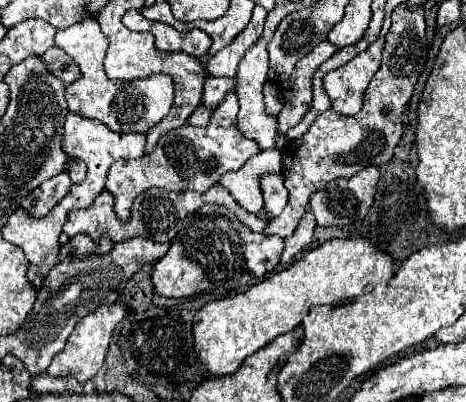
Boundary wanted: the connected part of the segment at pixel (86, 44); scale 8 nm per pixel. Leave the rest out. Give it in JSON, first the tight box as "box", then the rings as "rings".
{"box":[56,17,174,133],"rings":[[[94,17],[56,31],[56,45],[64,49],[80,65],[80,71],[84,75],[80,81],[68,85],[66,89],[66,101],[72,113],[98,119],[106,123],[110,129],[122,133],[126,131],[146,133],[150,127],[154,127],[158,121],[162,121],[168,115],[174,103],[174,81],[170,75],[154,73],[136,81],[112,81],[106,77],[104,55],[110,41],[100,31],[100,25]]]}

